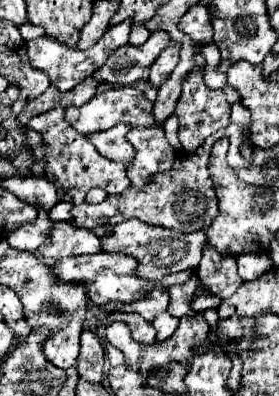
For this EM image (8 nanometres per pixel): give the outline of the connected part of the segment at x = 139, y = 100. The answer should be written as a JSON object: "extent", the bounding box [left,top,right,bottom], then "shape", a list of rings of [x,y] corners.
{"extent":[65,87,157,135],"shape":[[[113,87],[107,89],[99,95],[95,95],[91,101],[87,101],[81,107],[67,107],[65,111],[65,121],[79,133],[91,135],[97,131],[105,131],[109,127],[115,127],[119,123],[127,123],[131,127],[153,127],[157,125],[153,119],[153,103],[145,99],[143,91],[133,89],[133,87]]]}

